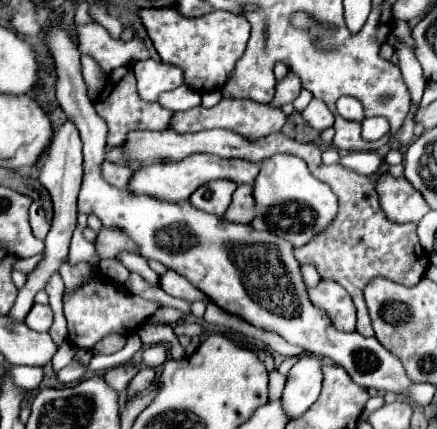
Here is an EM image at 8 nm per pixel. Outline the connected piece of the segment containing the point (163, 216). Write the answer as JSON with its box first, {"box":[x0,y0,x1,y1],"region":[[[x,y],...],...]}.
{"box":[43,27,413,393],"region":[[[47,27],[43,35],[55,63],[57,83],[55,95],[61,109],[77,125],[83,141],[83,185],[79,191],[79,213],[95,215],[103,227],[123,231],[145,259],[155,259],[167,269],[189,279],[223,311],[237,315],[257,329],[271,329],[291,345],[303,347],[319,357],[341,365],[351,379],[369,389],[407,393],[413,381],[407,377],[401,361],[387,351],[375,337],[363,337],[357,331],[343,333],[331,325],[331,319],[313,305],[307,295],[307,285],[301,275],[301,265],[293,255],[293,245],[277,239],[271,231],[257,231],[251,225],[231,223],[223,217],[205,213],[185,203],[167,203],[151,195],[135,195],[127,189],[109,185],[101,175],[101,163],[107,151],[107,125],[99,119],[93,103],[87,97],[87,87],[81,77],[79,49],[67,31]]]}

